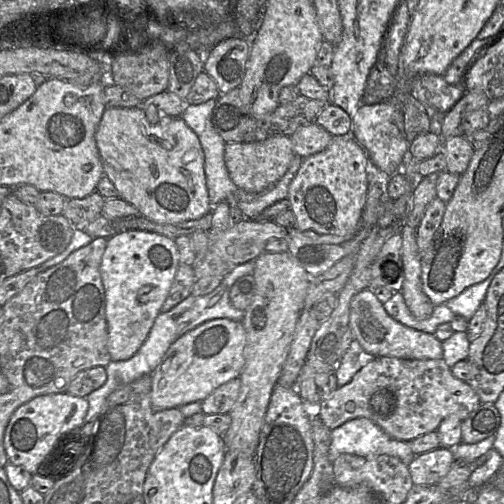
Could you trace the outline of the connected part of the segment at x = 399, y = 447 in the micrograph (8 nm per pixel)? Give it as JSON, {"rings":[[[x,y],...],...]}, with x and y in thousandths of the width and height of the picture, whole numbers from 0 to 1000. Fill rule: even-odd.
{"rings":[[[704,829],[657,855],[651,909],[657,919],[677,901],[728,907],[770,903],[812,923],[823,909],[812,877],[774,869],[728,829]]]}

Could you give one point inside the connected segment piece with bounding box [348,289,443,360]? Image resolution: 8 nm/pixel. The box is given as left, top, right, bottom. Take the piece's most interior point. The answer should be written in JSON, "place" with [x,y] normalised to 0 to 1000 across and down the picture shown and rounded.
{"place":[746,657]}

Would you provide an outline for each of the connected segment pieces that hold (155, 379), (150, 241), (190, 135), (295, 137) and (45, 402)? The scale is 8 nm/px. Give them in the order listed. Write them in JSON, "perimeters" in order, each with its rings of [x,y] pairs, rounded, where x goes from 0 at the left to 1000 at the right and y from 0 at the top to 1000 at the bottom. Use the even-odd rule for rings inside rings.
{"perimeters":[[[[458,633],[411,637],[371,659],[331,694],[302,738],[298,798],[306,813],[329,813],[401,798],[440,762],[474,750],[484,728],[488,663],[478,639]]],[[[260,454],[212,472],[198,546],[208,579],[212,694],[222,716],[252,714],[278,692],[319,621],[353,530],[347,478],[325,466]]],[[[278,212],[210,214],[192,252],[188,280],[206,337],[206,347],[210,347],[228,367],[236,383],[236,391],[264,407],[280,429],[312,444],[351,444],[377,437],[391,437],[417,423],[419,403],[405,339],[405,304],[391,266],[369,246],[361,232],[319,228],[313,244],[300,246],[290,232],[286,216]]],[[[627,242],[593,252],[577,270],[581,300],[607,313],[647,296],[661,276],[651,260]]],[[[131,778],[75,786],[42,804],[20,827],[8,859],[6,881],[16,919],[52,933],[62,942],[85,940],[91,921],[87,917],[99,915],[109,879],[119,885],[107,903],[123,895],[121,885],[143,867],[137,861],[145,861],[145,855],[157,853],[167,841],[173,815],[175,798],[169,790]]]]}

